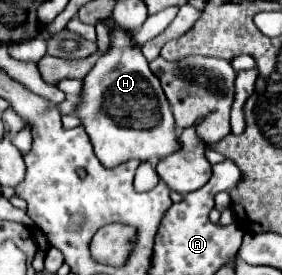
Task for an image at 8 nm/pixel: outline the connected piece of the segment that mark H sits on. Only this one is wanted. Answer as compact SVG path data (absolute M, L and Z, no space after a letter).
M121 28L111 30L111 48L107 54L103 54L97 64L89 70L89 74L83 78L83 96L79 104L79 118L91 138L91 144L95 148L97 158L105 168L115 168L131 158L137 158L141 162L153 160L153 158L165 158L181 148L181 140L175 130L171 106L163 94L163 88L159 84L159 78L149 70L149 64L139 48L131 44L131 34L123 32Z

